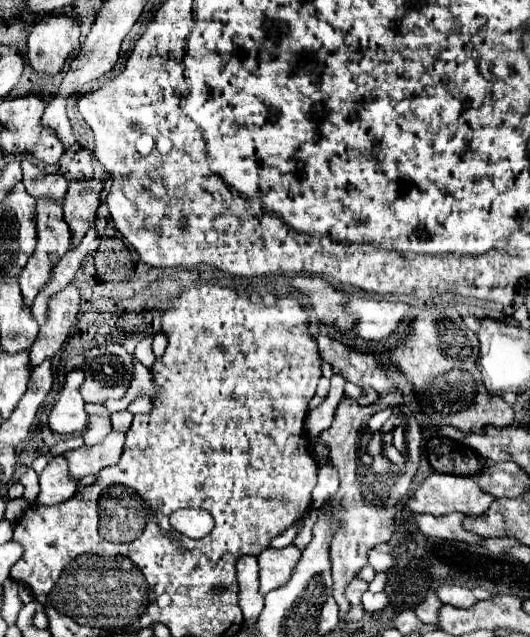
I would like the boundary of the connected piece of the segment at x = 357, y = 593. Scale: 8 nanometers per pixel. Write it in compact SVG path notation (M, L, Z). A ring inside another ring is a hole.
M354 579L350 585L346 585L346 599L350 599L352 607L360 605L360 597L366 589L368 589L368 583L364 583L360 579Z

